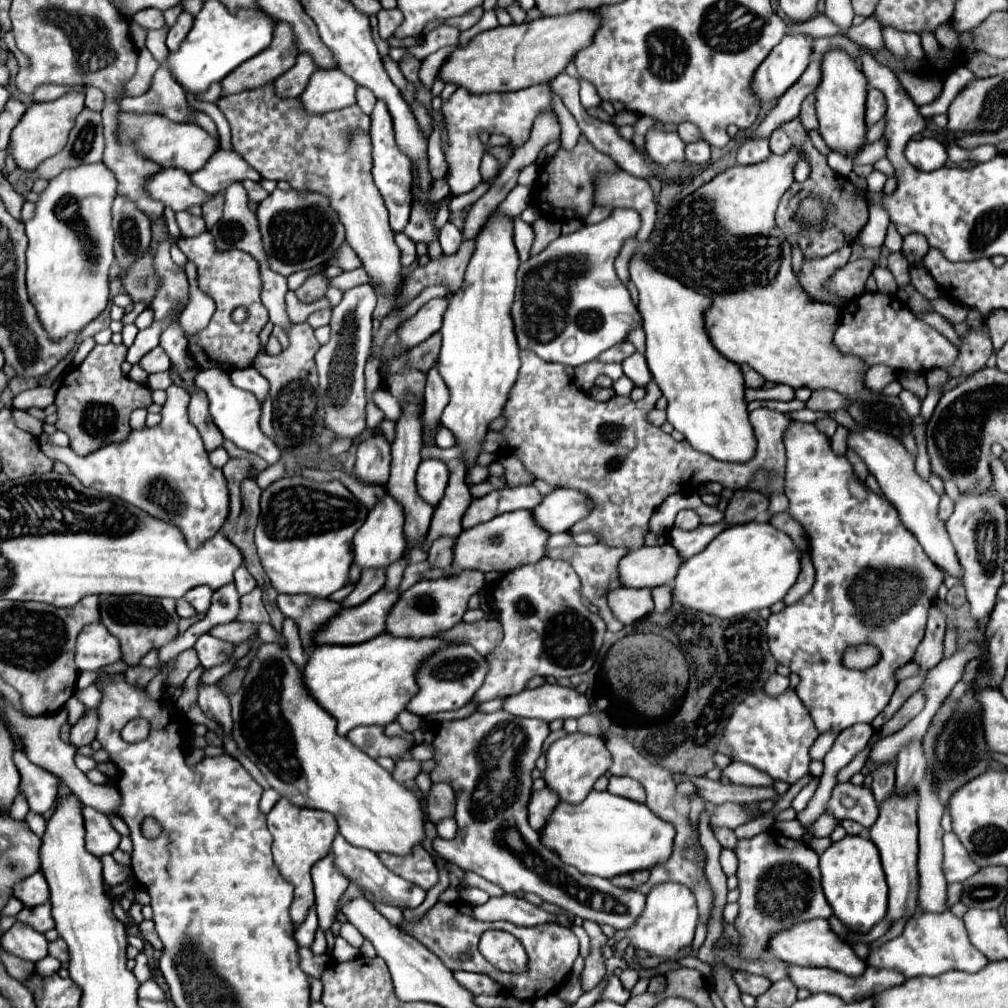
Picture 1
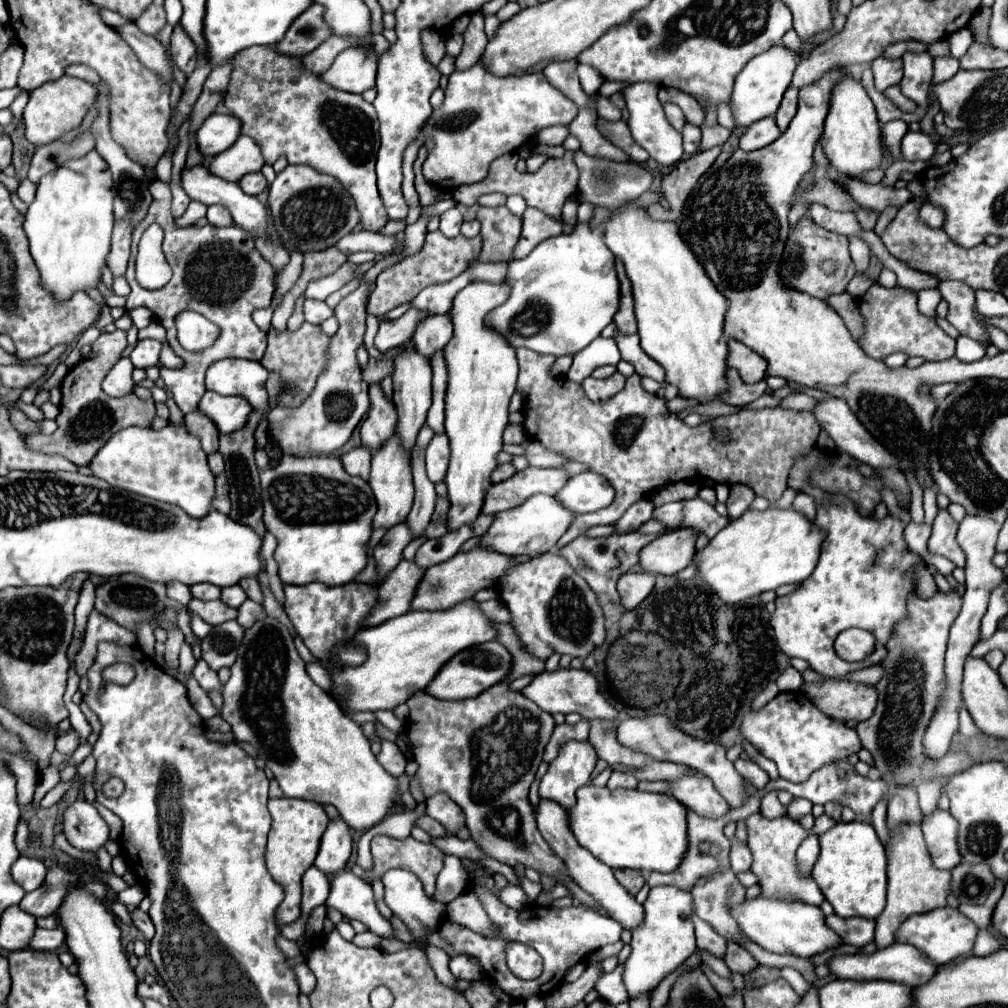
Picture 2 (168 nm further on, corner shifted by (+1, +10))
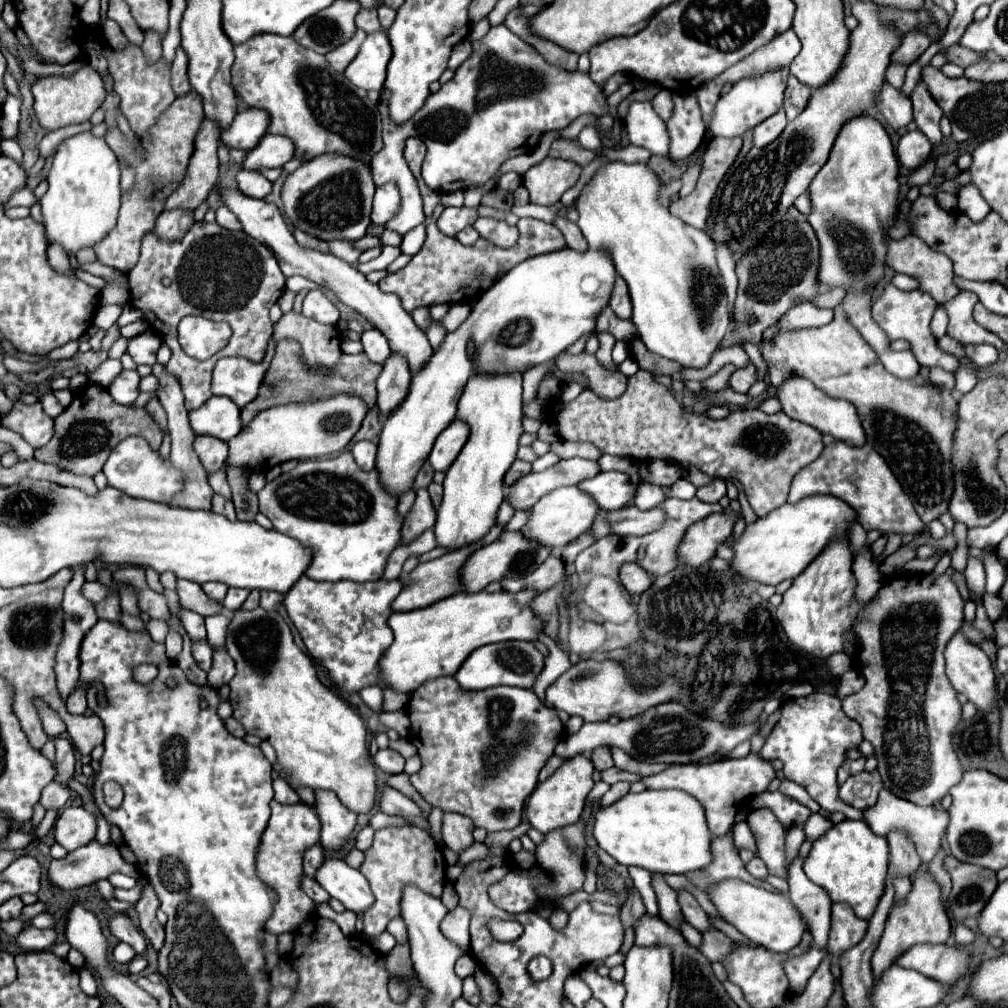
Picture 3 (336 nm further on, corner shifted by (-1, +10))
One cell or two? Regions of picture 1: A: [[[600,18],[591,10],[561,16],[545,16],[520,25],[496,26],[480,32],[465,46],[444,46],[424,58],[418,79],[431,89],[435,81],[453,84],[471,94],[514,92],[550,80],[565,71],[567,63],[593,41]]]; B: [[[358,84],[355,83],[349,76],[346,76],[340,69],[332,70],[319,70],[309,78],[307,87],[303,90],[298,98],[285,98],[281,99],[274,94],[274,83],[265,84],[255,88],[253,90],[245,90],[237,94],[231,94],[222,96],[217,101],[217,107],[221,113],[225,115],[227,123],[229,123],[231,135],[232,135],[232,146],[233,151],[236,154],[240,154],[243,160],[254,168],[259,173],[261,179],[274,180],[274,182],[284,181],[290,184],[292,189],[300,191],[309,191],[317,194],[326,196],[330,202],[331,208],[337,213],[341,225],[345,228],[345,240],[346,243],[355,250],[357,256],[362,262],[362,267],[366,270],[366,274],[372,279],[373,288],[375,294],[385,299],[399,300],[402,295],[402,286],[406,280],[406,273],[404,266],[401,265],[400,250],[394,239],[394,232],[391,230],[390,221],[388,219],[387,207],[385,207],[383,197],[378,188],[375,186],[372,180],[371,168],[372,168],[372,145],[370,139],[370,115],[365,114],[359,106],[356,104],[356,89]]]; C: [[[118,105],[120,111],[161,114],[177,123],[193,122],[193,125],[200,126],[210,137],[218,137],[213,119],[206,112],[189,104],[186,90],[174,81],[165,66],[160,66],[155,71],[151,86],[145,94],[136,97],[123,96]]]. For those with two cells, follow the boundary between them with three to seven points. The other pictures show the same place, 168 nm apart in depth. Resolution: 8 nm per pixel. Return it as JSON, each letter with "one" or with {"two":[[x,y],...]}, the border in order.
{"A":{"two":[[457,47],[441,62],[436,72],[435,77],[437,79]]},"B":{"two":[[298,98],[301,108],[306,113],[313,115],[327,113],[346,105],[355,104]]},"C":"one"}

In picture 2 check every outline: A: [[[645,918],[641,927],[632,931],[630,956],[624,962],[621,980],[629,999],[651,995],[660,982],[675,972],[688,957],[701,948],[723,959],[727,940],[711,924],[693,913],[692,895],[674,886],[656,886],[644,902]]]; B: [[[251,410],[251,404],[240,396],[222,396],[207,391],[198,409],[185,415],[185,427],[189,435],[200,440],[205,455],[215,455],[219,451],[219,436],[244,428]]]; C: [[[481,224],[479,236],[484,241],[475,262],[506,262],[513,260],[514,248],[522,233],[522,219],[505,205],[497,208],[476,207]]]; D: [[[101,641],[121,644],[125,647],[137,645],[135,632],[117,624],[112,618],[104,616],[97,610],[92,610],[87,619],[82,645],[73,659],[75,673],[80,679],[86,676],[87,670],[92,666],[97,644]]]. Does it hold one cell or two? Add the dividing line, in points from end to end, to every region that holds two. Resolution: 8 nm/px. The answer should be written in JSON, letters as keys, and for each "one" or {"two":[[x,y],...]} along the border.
{"A":{"two":[[693,913],[690,919],[693,924],[697,947]]},"B":{"two":[[198,408],[210,420],[221,434]]},"C":"one","D":"one"}

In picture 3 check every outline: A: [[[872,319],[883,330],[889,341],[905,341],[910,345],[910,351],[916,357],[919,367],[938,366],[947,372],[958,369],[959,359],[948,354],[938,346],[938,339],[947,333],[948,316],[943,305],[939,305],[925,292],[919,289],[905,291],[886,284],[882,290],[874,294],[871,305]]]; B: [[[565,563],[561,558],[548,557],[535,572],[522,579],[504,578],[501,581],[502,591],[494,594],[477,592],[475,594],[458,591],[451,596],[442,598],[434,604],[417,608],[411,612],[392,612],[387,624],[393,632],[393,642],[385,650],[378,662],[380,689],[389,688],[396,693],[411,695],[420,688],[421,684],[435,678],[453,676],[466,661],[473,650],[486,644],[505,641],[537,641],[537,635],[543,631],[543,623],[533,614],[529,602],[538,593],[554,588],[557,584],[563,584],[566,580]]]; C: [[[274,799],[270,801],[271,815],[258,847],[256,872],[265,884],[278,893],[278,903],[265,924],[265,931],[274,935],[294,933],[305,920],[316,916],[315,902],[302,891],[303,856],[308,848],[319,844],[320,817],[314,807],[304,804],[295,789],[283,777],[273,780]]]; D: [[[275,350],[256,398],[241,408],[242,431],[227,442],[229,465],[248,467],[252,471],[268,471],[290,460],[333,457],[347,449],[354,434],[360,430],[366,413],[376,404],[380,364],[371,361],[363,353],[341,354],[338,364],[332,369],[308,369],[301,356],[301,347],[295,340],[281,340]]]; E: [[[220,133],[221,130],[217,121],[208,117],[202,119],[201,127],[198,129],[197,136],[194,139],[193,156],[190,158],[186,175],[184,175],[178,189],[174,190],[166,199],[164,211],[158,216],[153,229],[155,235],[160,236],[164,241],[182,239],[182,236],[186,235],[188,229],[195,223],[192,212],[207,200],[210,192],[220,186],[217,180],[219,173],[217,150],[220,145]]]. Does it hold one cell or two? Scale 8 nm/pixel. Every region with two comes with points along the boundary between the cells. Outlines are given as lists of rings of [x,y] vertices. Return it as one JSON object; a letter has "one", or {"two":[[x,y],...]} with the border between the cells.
{"A":{"two":[[938,304],[934,308],[929,326],[937,339]]},"B":{"two":[[502,589],[512,592],[533,589],[539,592]]},"C":{"two":[[274,799],[286,804],[301,801]]},"D":{"two":[[369,408],[359,395],[342,391],[325,398],[271,405],[260,411],[243,427]]},"E":{"two":[[164,211],[174,207],[187,208],[192,211]]}}

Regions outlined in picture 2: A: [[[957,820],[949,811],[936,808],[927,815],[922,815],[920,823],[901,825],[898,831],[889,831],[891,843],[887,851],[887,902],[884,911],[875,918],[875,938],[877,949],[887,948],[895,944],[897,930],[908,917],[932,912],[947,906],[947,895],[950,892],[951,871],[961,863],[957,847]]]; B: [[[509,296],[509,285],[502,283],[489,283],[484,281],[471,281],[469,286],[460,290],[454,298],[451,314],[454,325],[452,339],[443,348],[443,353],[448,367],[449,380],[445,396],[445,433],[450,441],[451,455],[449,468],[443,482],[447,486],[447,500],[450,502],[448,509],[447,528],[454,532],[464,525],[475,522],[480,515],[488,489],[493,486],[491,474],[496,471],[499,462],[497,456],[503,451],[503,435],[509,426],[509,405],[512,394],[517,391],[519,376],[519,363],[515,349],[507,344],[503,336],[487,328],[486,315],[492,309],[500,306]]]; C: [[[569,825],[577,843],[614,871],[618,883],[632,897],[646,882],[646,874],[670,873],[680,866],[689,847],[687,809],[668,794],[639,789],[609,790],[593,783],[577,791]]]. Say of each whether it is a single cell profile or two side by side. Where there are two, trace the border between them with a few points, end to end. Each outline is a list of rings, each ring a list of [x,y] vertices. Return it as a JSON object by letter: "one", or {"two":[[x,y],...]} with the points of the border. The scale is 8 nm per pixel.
{"A":{"two":[[919,823],[931,862],[940,869],[950,871]]},"B":"one","C":{"two":[[613,869],[639,869],[645,874]]}}

